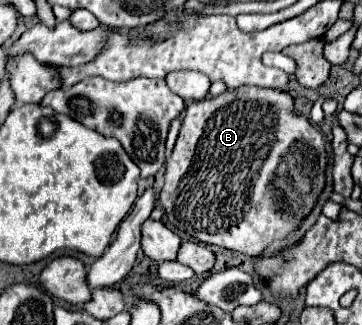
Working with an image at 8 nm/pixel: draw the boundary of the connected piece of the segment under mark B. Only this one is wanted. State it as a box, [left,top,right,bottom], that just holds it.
[160,86,326,258]

